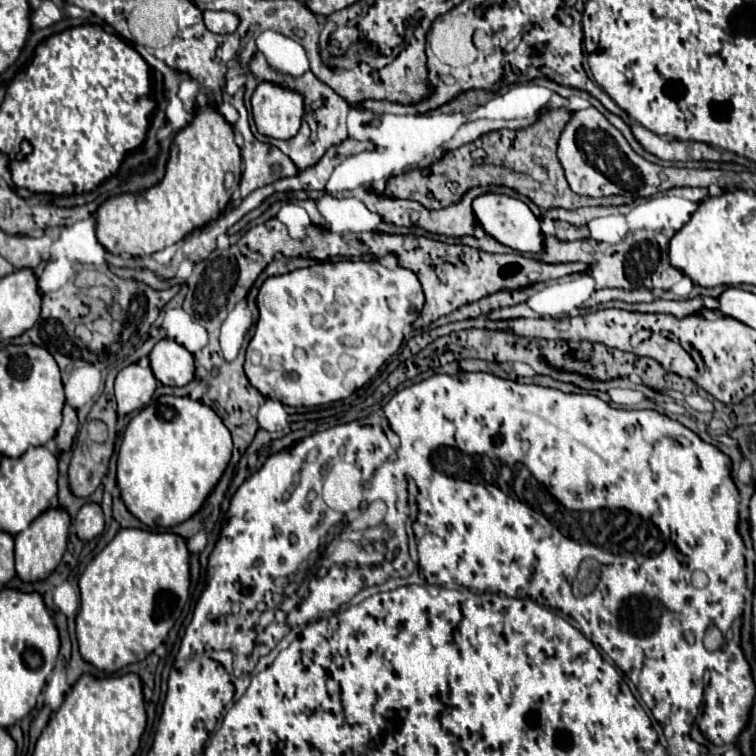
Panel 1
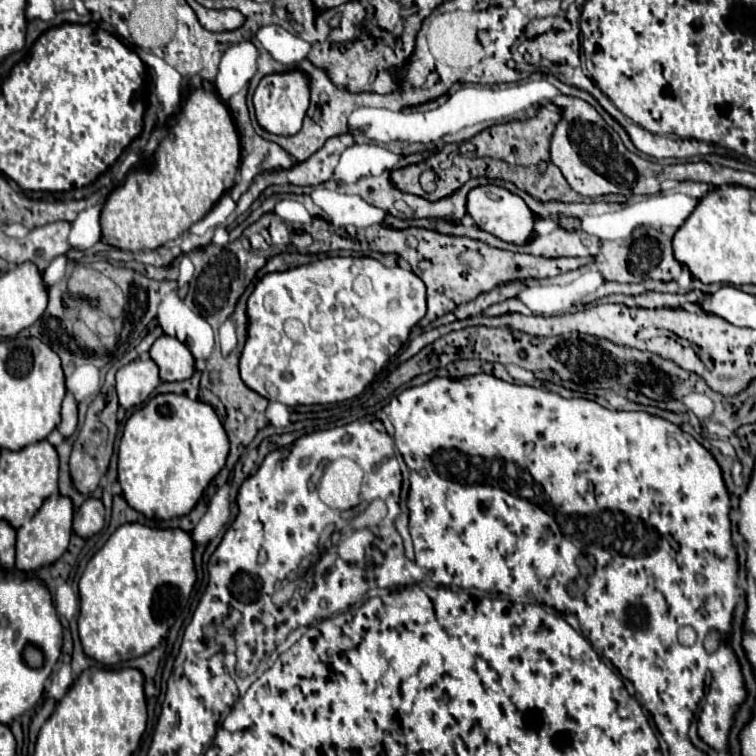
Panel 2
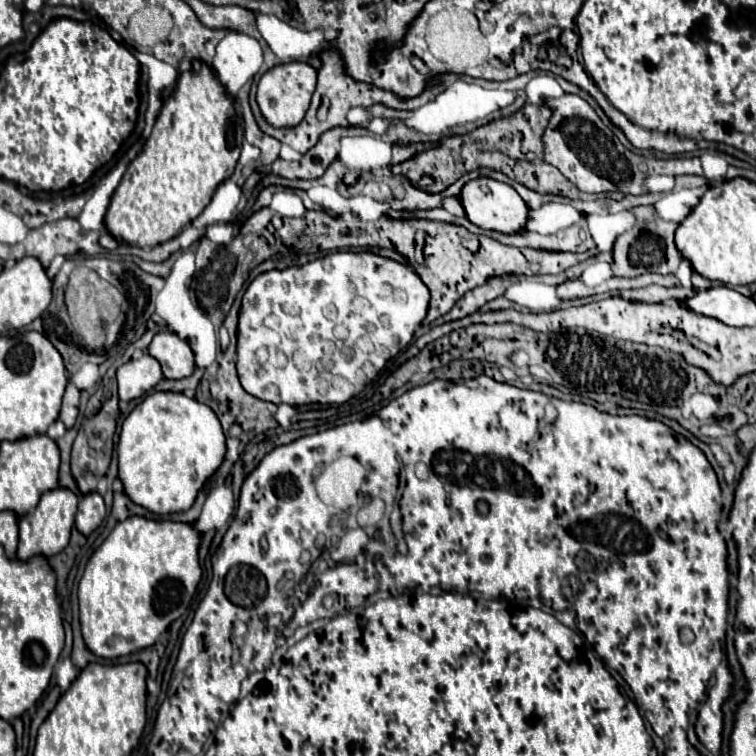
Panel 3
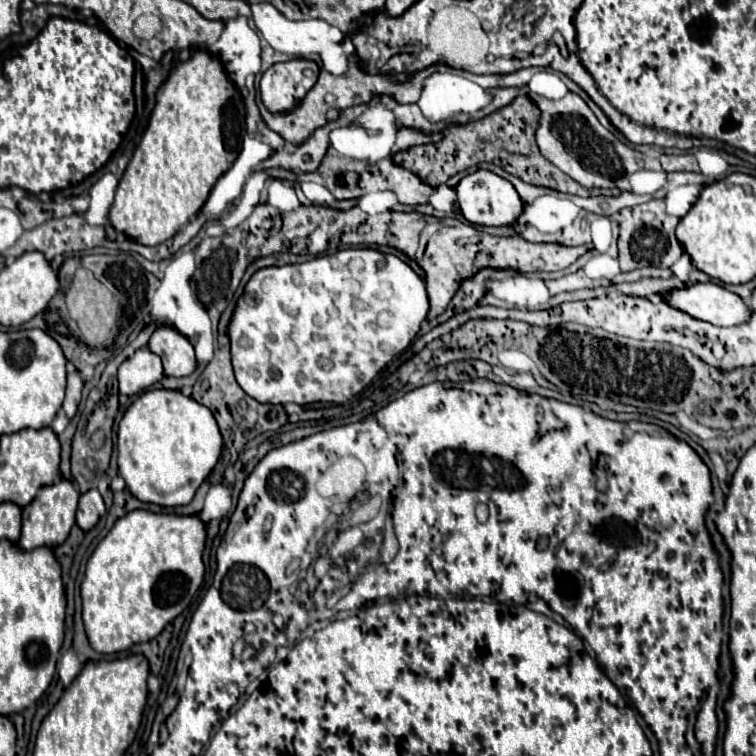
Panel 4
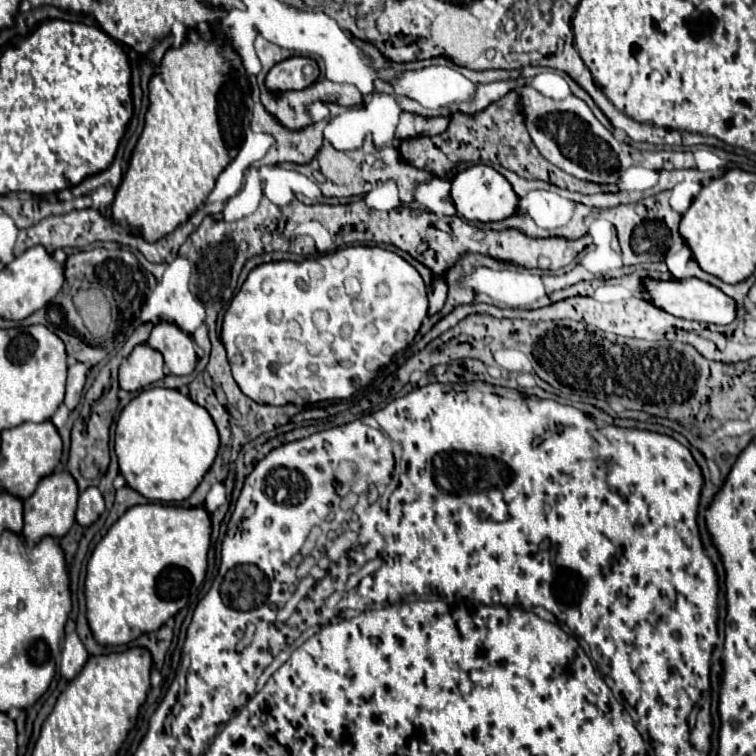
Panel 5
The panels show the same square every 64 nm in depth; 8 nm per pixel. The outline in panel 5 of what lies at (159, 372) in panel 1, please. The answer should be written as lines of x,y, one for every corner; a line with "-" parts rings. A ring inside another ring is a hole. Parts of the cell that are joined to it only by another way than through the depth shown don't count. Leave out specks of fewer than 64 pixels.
158,322
150,332
148,344
162,352
170,374
192,374
196,368
196,350
190,334
172,322

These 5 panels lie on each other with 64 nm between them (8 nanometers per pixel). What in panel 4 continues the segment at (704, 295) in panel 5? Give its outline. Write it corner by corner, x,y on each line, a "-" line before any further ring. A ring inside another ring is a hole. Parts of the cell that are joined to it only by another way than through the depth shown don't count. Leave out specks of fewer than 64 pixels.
696,282
684,288
672,288
664,294
664,300
672,308
714,326
734,326
750,318
750,310
742,298
714,282

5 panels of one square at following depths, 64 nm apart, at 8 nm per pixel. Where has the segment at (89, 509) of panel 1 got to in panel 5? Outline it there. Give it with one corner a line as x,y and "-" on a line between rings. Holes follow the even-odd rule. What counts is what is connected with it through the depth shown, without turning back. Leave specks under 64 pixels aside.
96,486
80,492
78,508
76,508
76,522
78,524
90,526
92,522
98,520
98,516
102,512
104,512
104,498
102,498
102,492

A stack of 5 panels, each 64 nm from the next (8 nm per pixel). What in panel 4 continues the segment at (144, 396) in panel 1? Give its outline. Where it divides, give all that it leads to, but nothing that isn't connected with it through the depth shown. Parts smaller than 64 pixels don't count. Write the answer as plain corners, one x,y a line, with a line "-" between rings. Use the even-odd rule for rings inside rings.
146,346
136,350
134,356
124,360
118,368
118,382
120,382
120,392
122,394
138,394
154,386
160,378
164,376
162,372
162,360
154,356

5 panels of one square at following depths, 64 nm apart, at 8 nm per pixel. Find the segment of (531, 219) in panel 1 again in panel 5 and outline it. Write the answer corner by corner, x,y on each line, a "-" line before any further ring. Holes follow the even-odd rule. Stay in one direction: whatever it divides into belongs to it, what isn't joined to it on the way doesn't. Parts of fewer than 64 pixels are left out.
474,164
474,166
468,166
462,172
458,172
452,178
450,196
456,204
458,214
462,214
466,220
496,222
496,220
504,220
504,218
512,216
518,208
518,196
512,190
510,182
488,164

